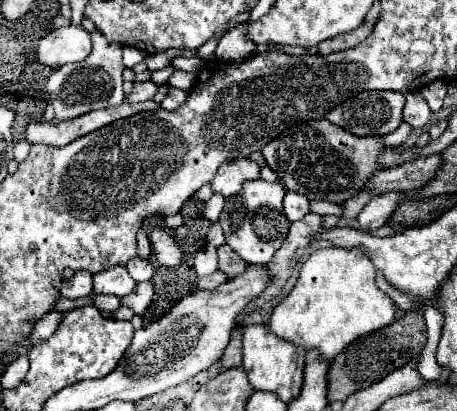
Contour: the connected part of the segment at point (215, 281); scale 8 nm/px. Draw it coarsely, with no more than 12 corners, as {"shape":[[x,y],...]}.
{"shape":[[222,270],[198,282],[198,288],[218,288],[226,282]]}

